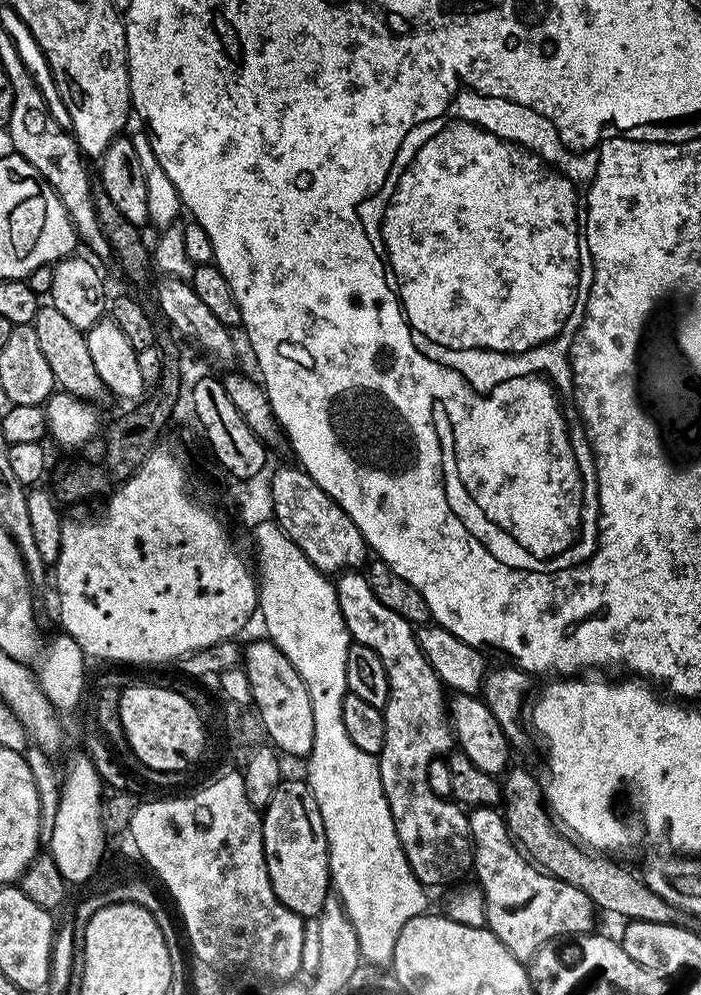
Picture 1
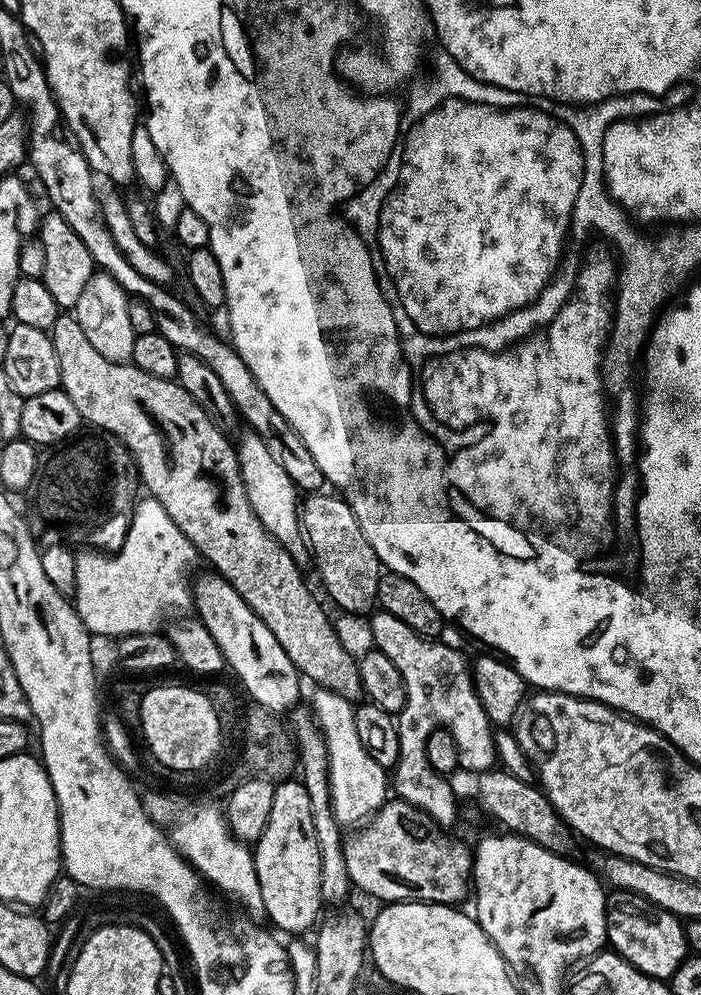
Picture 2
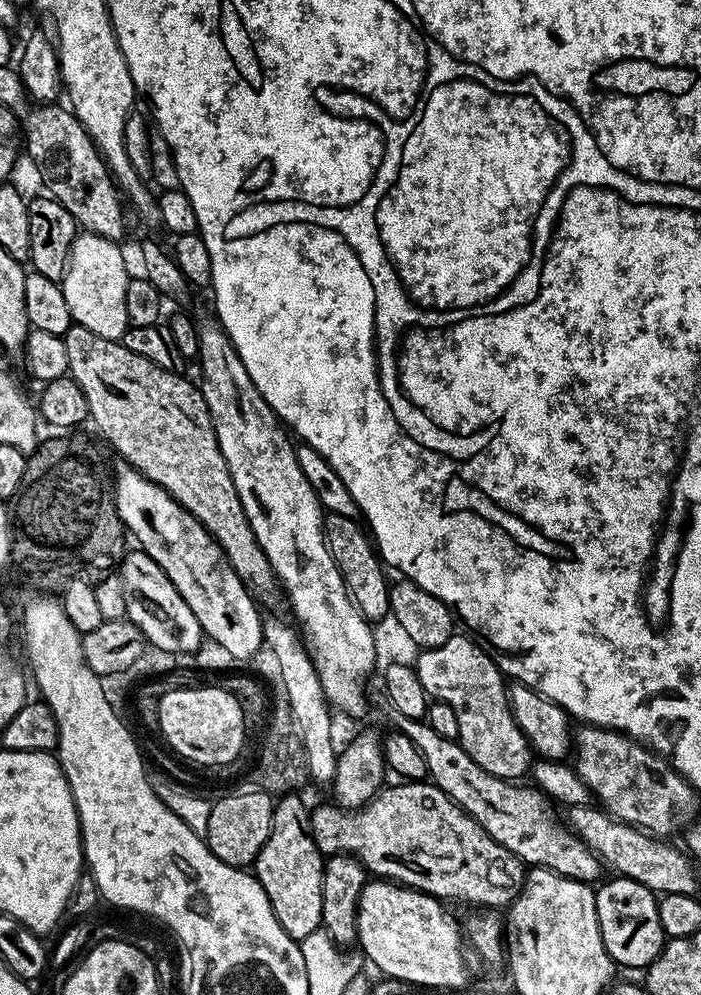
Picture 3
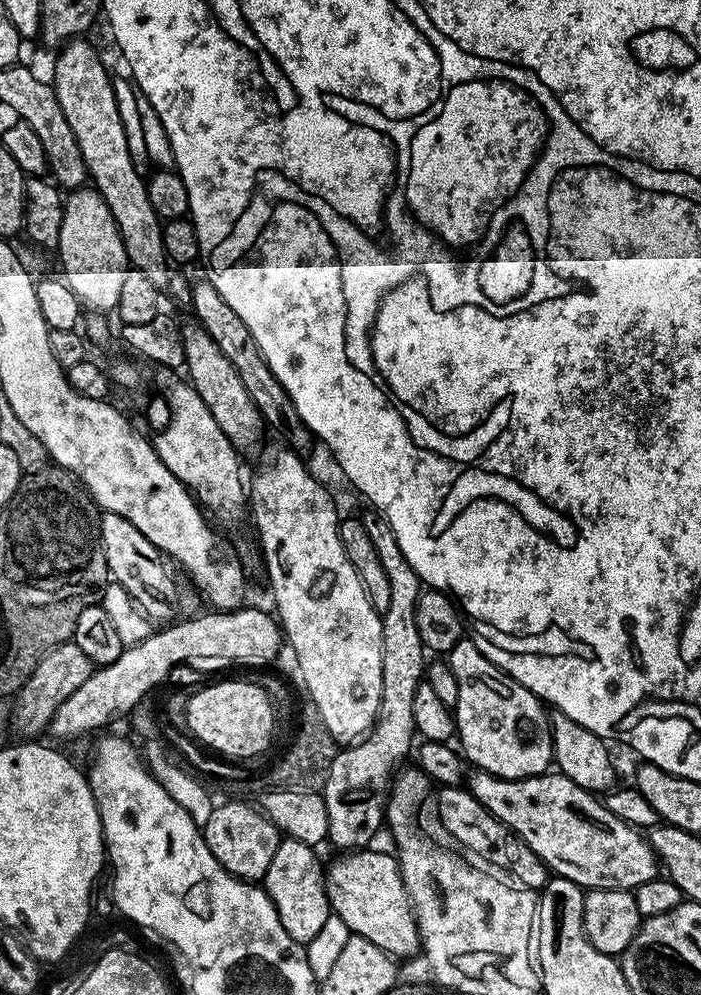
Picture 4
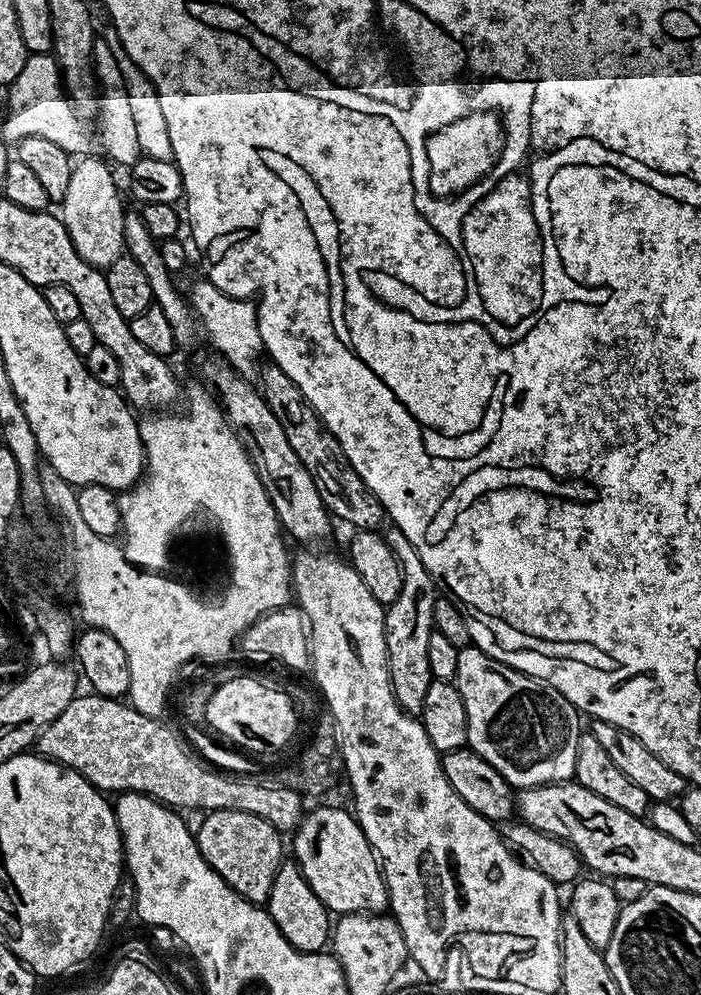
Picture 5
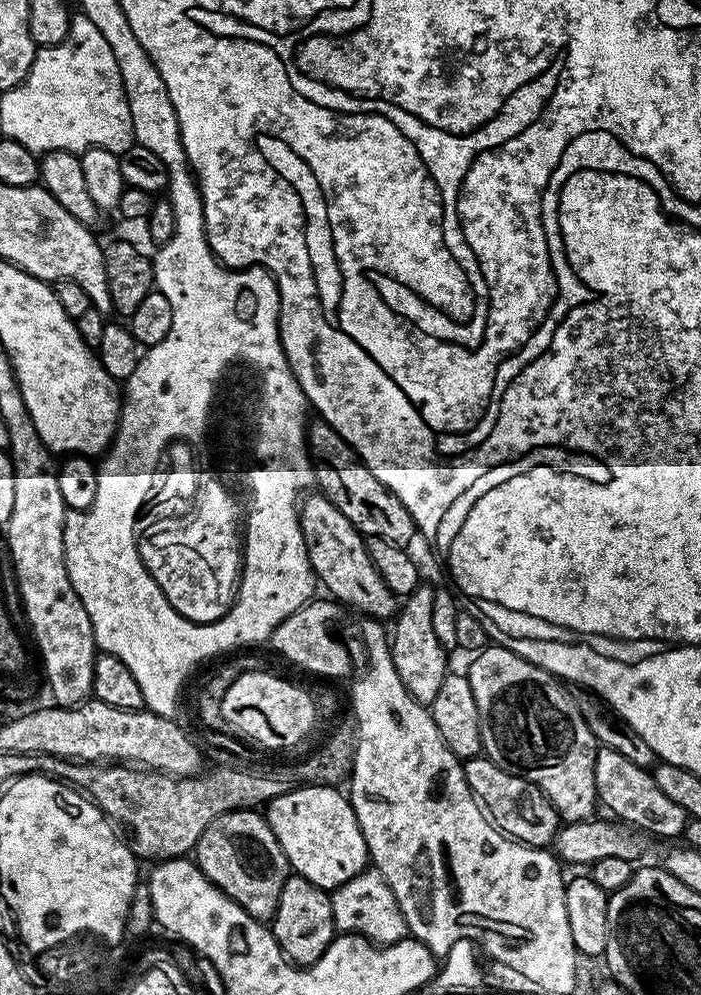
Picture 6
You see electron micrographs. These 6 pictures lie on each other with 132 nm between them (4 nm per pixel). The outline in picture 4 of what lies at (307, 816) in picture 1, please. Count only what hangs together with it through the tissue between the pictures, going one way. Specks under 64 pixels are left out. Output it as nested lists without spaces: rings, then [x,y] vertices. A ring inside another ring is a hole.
[[[281,839],[278,850],[274,850],[274,859],[270,861],[270,870],[266,870],[262,881],[262,887],[276,907],[286,934],[290,934],[290,938],[294,938],[302,946],[307,946],[317,937],[330,913],[326,868],[323,863],[320,865],[316,852],[317,849],[306,842]]]

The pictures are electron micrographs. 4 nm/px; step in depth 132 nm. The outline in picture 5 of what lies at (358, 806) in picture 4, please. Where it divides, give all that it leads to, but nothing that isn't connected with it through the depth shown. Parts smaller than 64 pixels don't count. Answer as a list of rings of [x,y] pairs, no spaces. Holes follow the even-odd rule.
[[[392,526],[389,529],[389,532],[385,531],[383,533],[383,537],[390,546],[390,550],[394,550],[404,577],[402,578],[402,590],[398,594],[398,598],[394,598],[394,602],[387,605],[384,613],[388,677],[392,683],[394,698],[400,704],[402,711],[407,712],[409,716],[418,718],[422,714],[422,705],[426,702],[426,690],[430,690],[433,682],[432,675],[430,674],[429,647],[430,638],[434,635],[432,615],[434,614],[434,602],[438,595],[438,584],[426,570],[426,566],[422,566],[422,558],[418,558],[418,550],[414,550],[410,538],[406,538],[406,534],[402,534],[400,528]]]

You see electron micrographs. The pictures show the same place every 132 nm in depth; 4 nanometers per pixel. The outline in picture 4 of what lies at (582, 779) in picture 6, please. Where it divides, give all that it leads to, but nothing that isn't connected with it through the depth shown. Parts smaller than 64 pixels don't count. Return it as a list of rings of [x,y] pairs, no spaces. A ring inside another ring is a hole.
[[[471,639],[459,640],[447,653],[446,662],[454,678],[458,678],[458,702],[454,715],[462,752],[464,747],[463,755],[468,755],[479,771],[507,780],[545,775],[553,767],[554,757],[552,721],[544,701],[497,664],[491,664],[472,645]]]

